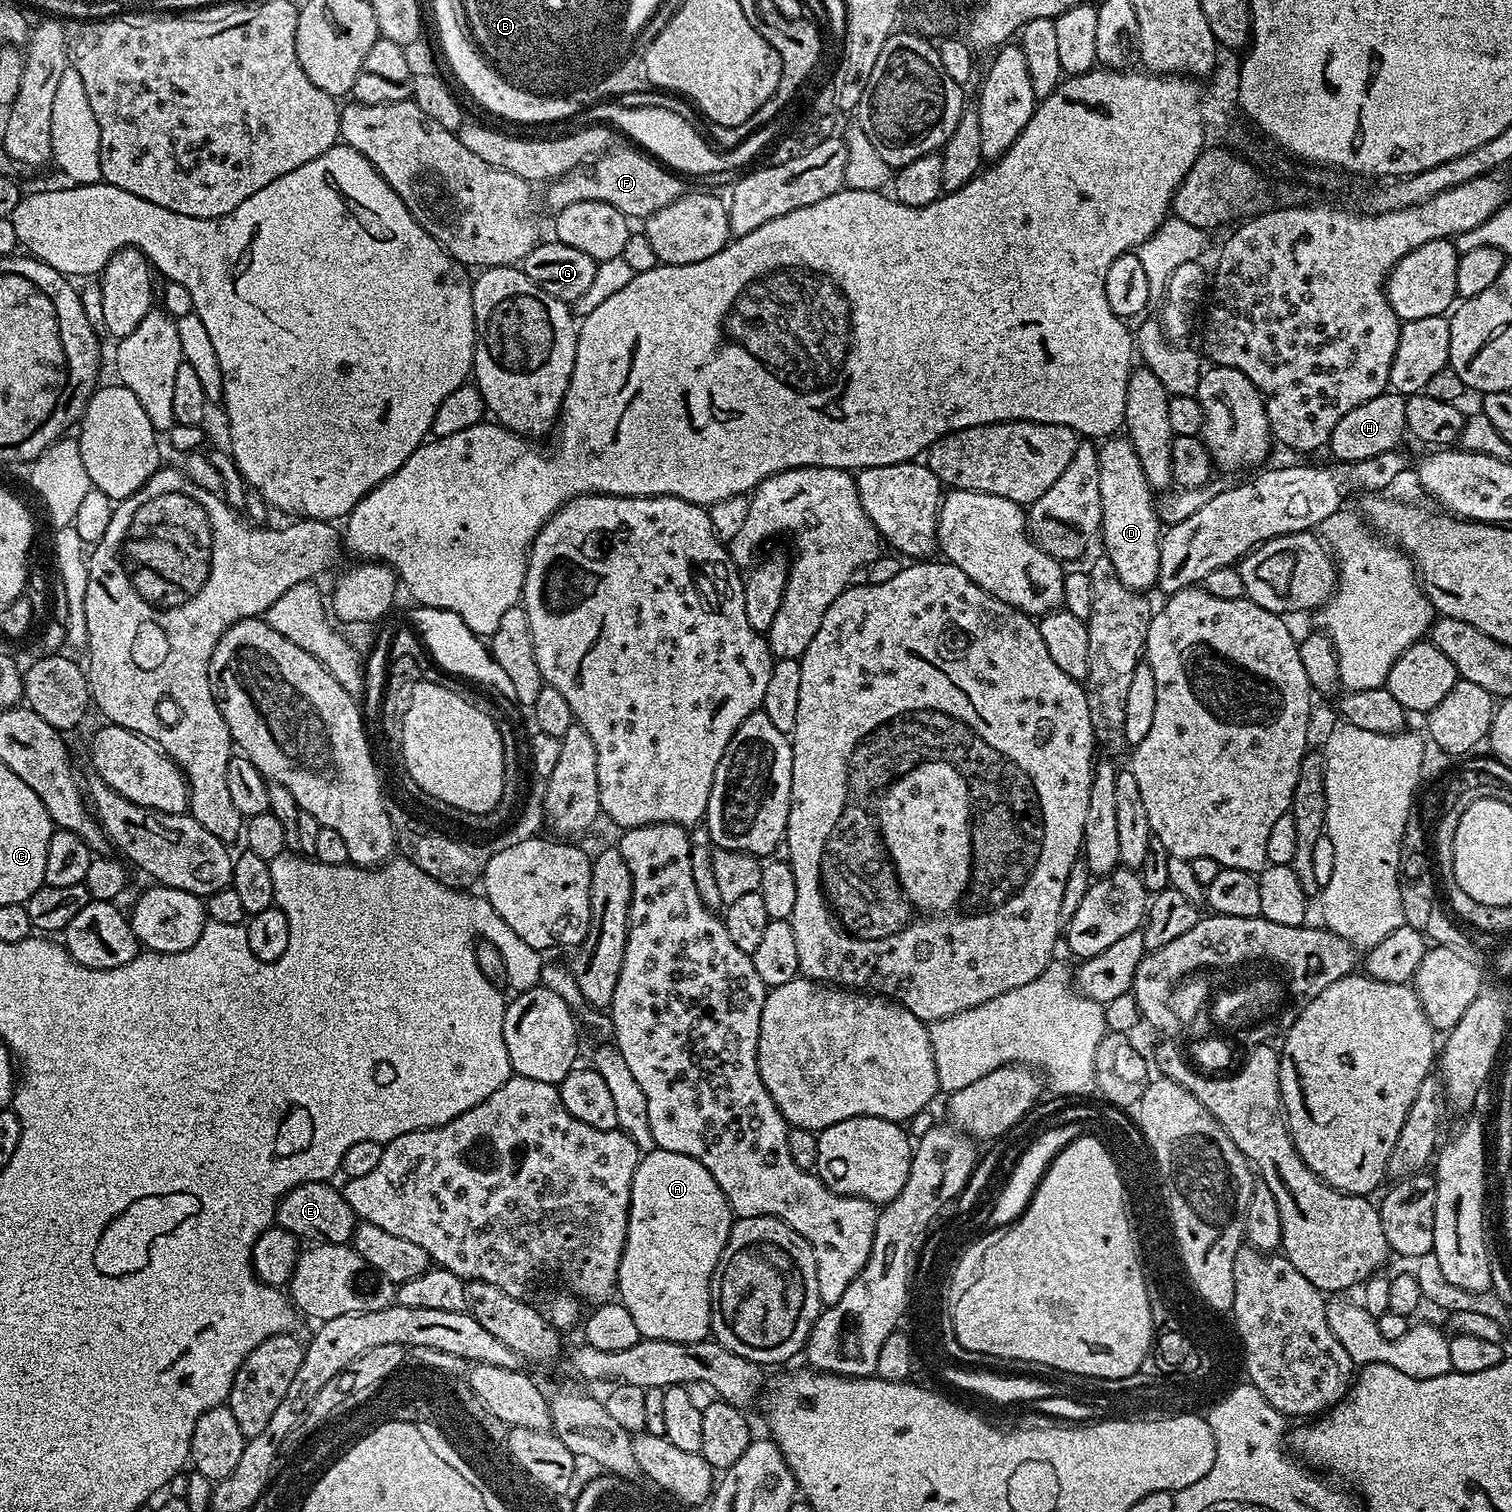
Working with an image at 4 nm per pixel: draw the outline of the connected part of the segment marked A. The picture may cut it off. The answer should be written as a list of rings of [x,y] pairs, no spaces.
[[[653,1147],[652,1152],[645,1151],[638,1162],[638,1170],[634,1170],[634,1182],[630,1186],[630,1214],[628,1215],[628,1229],[626,1230],[626,1242],[622,1250],[622,1262],[618,1266],[618,1300],[630,1310],[634,1317],[635,1324],[638,1325],[641,1337],[646,1340],[665,1340],[666,1342],[698,1342],[699,1340],[709,1339],[712,1330],[712,1299],[710,1298],[710,1286],[712,1275],[718,1266],[718,1258],[728,1241],[728,1235],[734,1223],[734,1213],[728,1204],[726,1194],[714,1182],[714,1174],[702,1166],[694,1158],[686,1154],[678,1154],[670,1150],[662,1150]]]

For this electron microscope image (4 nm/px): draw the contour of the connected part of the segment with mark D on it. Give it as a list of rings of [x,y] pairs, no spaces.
[[[1120,438],[1105,439],[1104,448],[1102,444],[1099,449],[1098,490],[1102,498],[1102,518],[1098,536],[1101,541],[1104,539],[1103,555],[1114,562],[1114,572],[1118,578],[1122,578],[1130,590],[1147,593],[1148,588],[1156,588],[1162,520],[1158,515],[1157,501],[1152,501],[1154,490],[1142,470],[1142,462],[1138,462],[1132,441],[1116,439]]]

